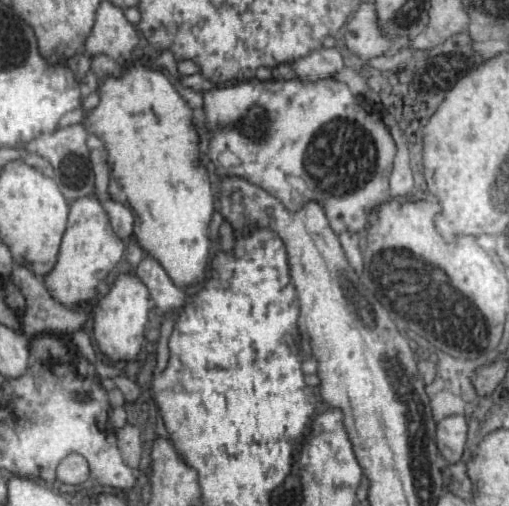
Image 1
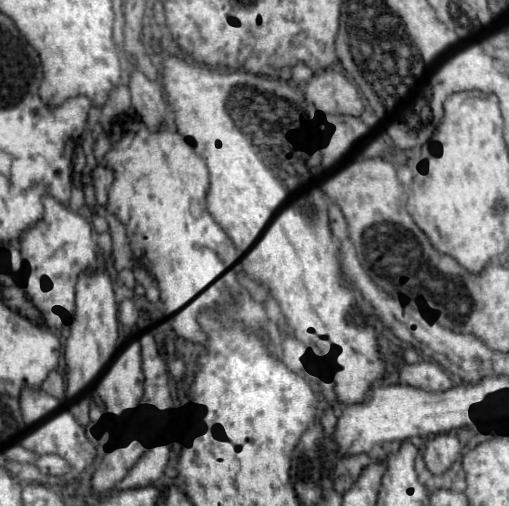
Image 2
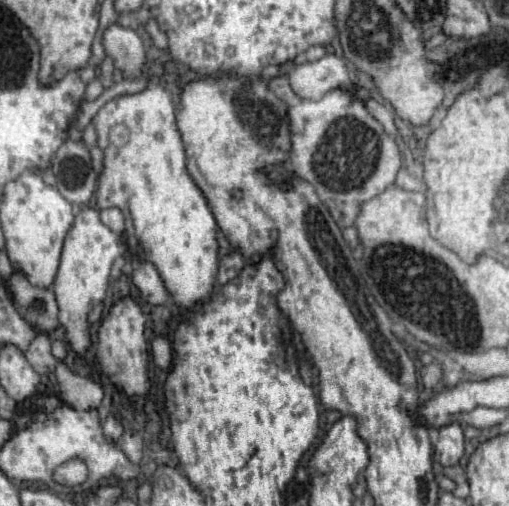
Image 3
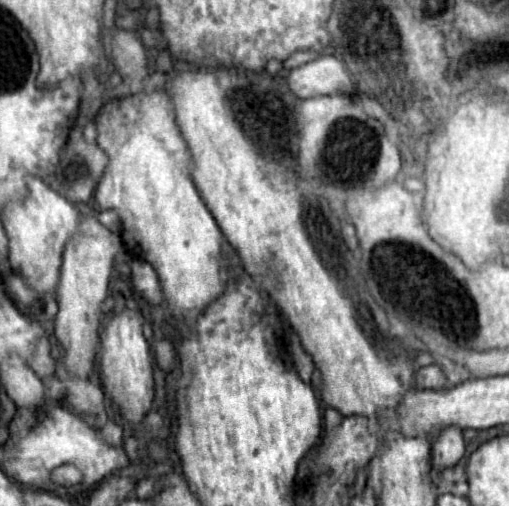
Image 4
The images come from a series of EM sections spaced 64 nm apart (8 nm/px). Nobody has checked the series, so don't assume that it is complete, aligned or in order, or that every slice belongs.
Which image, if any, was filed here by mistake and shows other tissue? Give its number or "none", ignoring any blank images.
none

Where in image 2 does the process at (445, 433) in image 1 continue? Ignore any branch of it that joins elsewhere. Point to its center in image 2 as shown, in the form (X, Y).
(440, 456)

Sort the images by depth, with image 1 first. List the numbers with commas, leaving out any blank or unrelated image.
1, 3, 4, 2

